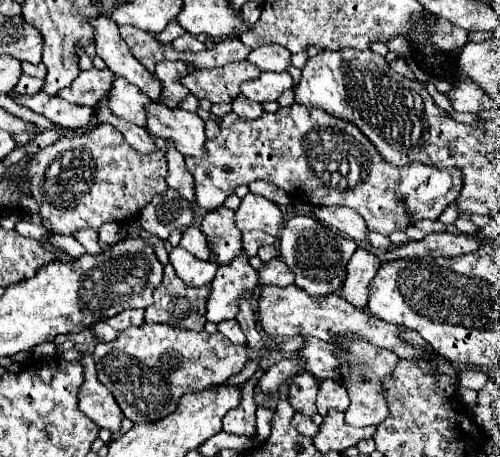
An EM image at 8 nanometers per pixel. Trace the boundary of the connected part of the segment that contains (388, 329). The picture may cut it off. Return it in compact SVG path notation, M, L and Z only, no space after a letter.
M290 284L286 288L278 288L278 286L262 286L260 296L258 296L258 320L260 326L264 328L266 334L274 334L274 336L316 336L324 342L332 340L336 332L354 332L360 338L366 338L368 342L382 346L382 348L390 348L394 350L400 358L406 360L416 360L416 358L424 358L424 352L420 348L414 348L412 344L406 344L404 340L398 338L398 328L394 324L386 324L380 318L370 318L366 316L362 310L354 308L350 302L346 302L340 296L326 296L326 298L316 298L306 294L304 290L298 290L298 286Z

